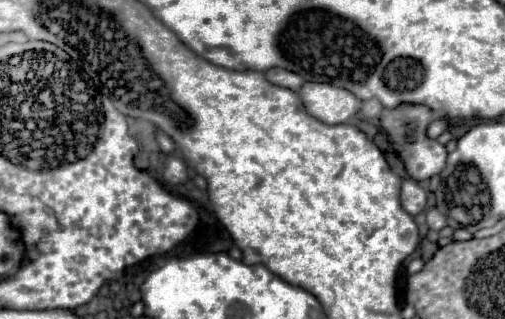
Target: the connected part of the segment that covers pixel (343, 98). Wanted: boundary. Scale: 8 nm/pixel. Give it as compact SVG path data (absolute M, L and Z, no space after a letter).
M305 82L299 90L299 96L305 104L305 110L325 124L343 124L361 106L361 100L355 94L349 94L349 90L319 82Z

